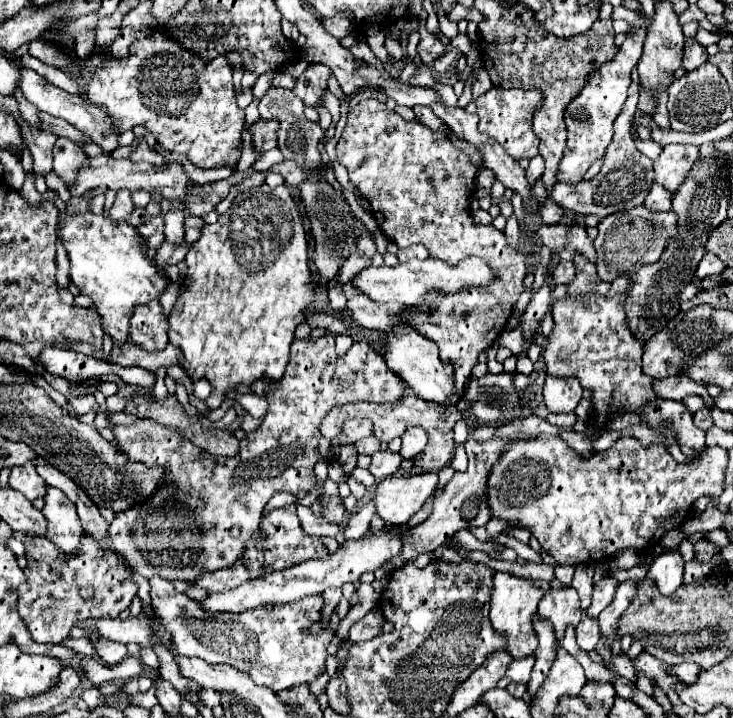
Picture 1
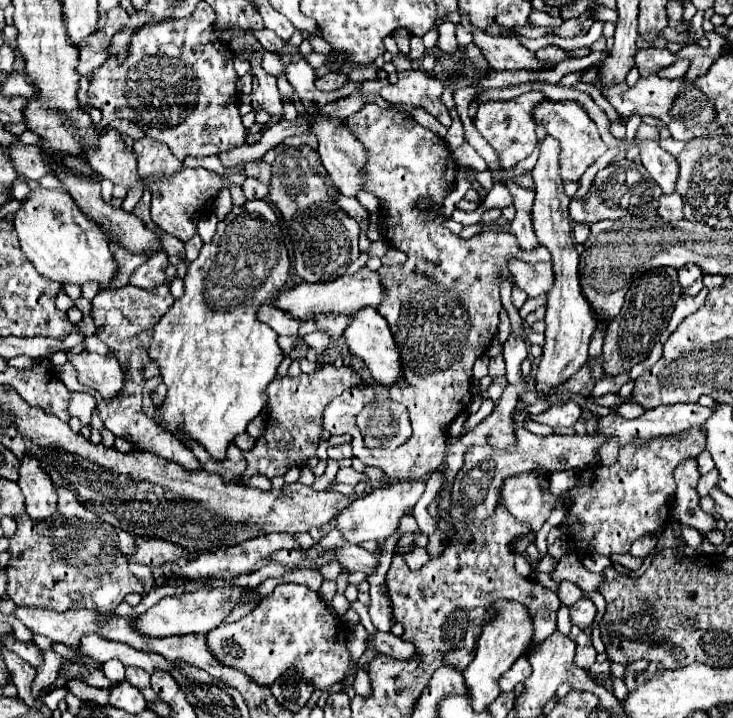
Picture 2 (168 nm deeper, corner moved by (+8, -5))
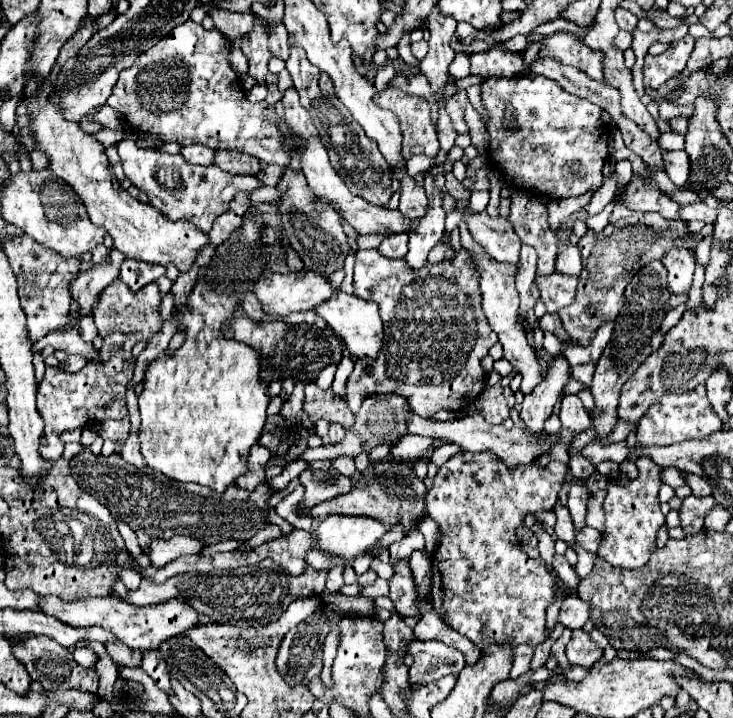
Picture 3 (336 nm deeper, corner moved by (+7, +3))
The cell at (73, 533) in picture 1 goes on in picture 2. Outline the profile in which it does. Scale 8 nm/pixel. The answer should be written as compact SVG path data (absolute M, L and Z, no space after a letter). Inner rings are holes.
M23 457L19 473L21 477L17 483L25 495L27 515L35 521L49 521L57 511L57 493L53 491L47 471L37 459Z

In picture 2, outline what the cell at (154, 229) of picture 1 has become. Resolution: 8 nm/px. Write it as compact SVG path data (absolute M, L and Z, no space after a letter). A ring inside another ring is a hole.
M121 247L115 253L115 259L119 263L119 279L115 279L115 287L125 287L125 285L129 285L129 279L133 275L133 271L139 265L143 265L145 261L149 261L149 255L147 253L133 253L133 251Z

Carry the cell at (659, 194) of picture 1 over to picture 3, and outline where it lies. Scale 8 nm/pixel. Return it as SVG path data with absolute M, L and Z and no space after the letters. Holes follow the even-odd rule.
M694 203L694 205L682 205L680 215L684 221L702 221L702 223L714 223L716 221L716 209L706 207L704 203Z

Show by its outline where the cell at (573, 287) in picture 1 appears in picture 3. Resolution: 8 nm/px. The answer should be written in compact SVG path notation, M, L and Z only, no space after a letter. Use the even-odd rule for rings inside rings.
M562 355L548 361L548 373L542 379L540 387L536 387L536 391L532 391L532 395L526 395L522 401L520 419L524 421L526 431L530 431L532 435L544 431L544 421L552 415L552 409L558 403L568 377L570 365Z

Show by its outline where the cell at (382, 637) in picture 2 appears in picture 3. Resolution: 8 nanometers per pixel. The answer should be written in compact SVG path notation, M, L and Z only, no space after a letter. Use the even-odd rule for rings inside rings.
M414 641L408 651L414 657L410 671L410 683L414 685L436 681L444 675L458 675L466 663L462 651L440 641Z

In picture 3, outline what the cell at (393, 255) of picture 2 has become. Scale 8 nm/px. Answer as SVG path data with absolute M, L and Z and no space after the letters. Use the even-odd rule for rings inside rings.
M390 235L390 237L386 237L380 243L378 253L382 253L384 257L390 257L390 259L404 257L408 253L408 235Z

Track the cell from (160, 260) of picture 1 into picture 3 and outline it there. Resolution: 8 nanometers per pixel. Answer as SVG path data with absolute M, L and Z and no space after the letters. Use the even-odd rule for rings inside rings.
M124 259L122 267L120 267L120 279L132 291L140 291L144 285L156 281L164 273L166 273L166 267L148 265L148 263L136 263L136 259Z

